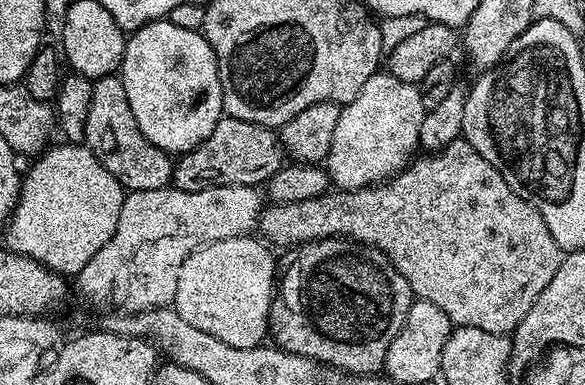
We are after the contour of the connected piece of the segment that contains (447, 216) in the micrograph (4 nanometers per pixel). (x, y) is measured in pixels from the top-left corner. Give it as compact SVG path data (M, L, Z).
M461 140L446 148L429 153L427 156L420 157L409 162L392 178L387 178L384 182L377 182L375 186L363 186L360 190L337 189L335 192L318 196L314 200L265 205L260 212L259 237L273 247L297 248L303 246L305 242L317 242L323 238L351 238L354 242L373 246L390 259L394 268L398 268L398 272L402 272L402 276L406 276L406 284L410 284L413 295L430 304L438 304L438 308L442 308L442 312L446 312L453 327L473 326L482 328L482 332L511 335L515 331L516 325L526 316L526 312L530 312L530 308L534 308L534 300L538 300L538 296L542 296L542 288L546 288L546 284L550 284L550 280L554 280L554 272L558 272L560 267L562 252L558 248L558 244L554 244L554 236L550 236L550 228L546 228L546 220L542 220L540 213L526 200L522 200L522 196L518 196L518 192L514 192L514 188L510 188L510 184L506 184L506 180L502 180L502 172L498 172L498 168L494 168L494 164L490 164L490 160L482 157L468 142Z

